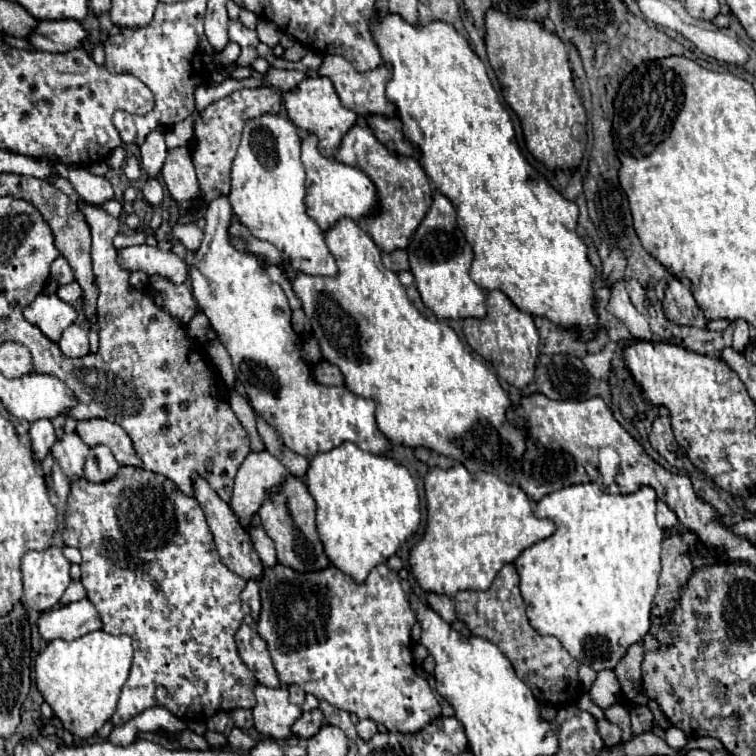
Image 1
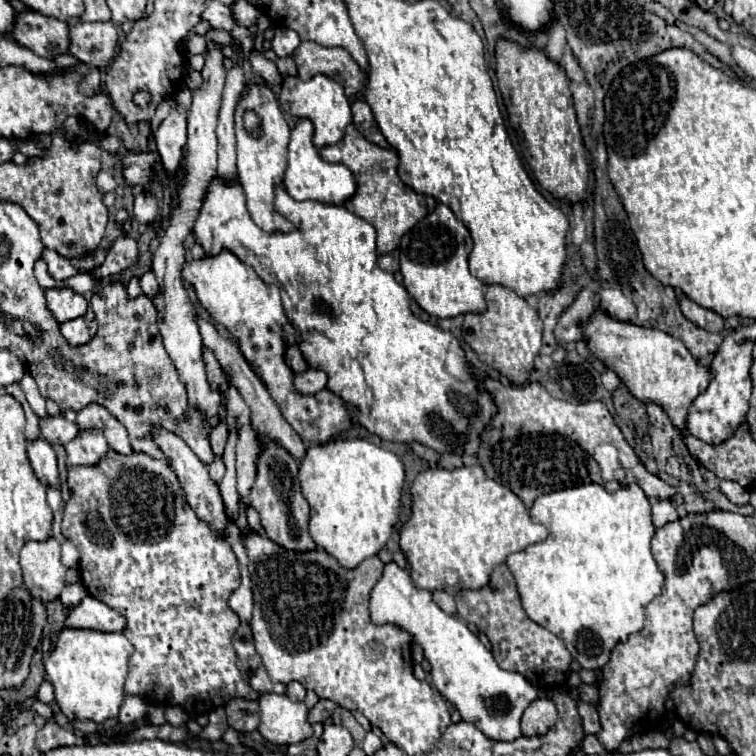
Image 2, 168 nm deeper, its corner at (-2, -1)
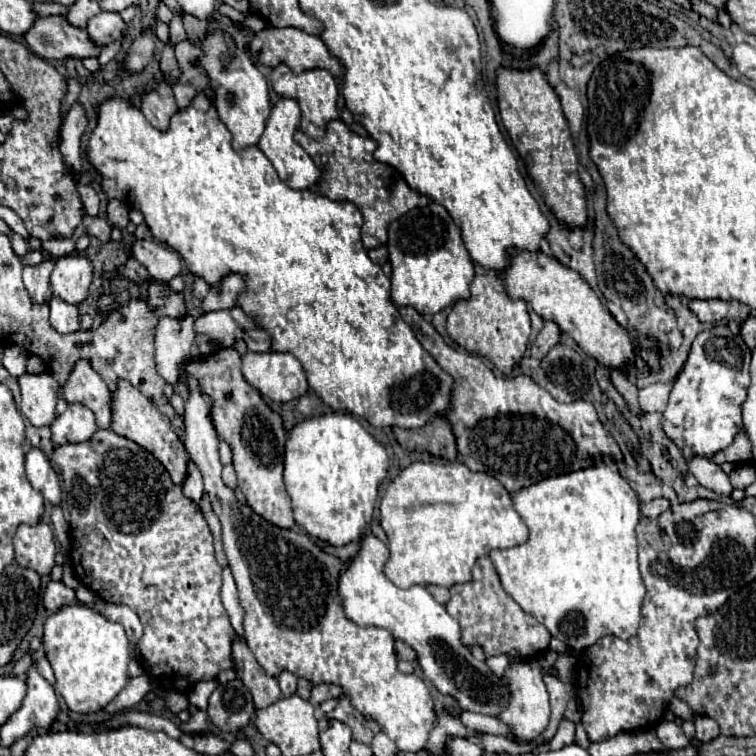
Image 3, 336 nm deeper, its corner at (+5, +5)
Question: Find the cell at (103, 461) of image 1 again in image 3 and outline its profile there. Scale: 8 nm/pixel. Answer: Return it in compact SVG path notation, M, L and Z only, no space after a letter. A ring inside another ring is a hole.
M69 404L67 410L51 424L55 446L87 442L87 438L91 438L95 430L97 426L93 412L81 404Z

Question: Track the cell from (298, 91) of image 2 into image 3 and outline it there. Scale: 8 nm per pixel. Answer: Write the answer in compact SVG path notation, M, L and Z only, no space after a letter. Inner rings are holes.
M279 64L273 68L269 82L281 98L293 98L299 104L299 108L301 108L301 130L307 136L311 136L315 140L323 138L327 122L339 118L339 110L337 110L339 90L337 90L335 78L327 70L305 70L301 74L295 74L285 64Z

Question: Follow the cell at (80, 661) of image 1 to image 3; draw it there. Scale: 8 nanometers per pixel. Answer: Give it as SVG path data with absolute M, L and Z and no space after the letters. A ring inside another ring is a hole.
M73 604L73 606L65 606L57 612L53 612L47 622L45 622L45 636L43 636L43 648L47 654L47 660L53 666L55 672L55 690L63 696L67 708L71 712L97 712L103 710L127 684L127 666L129 666L129 642L125 636L123 626L109 622L105 616L101 616L99 612L91 610L85 604Z

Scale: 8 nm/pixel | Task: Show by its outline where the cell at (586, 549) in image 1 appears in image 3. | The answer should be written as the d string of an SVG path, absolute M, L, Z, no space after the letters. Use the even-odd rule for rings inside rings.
M597 460L591 468L545 478L513 494L513 508L529 526L531 536L521 546L489 552L505 592L527 614L545 624L553 638L565 642L577 654L587 650L587 646L593 646L603 636L635 636L641 618L641 602L645 598L635 532L639 524L639 500L629 482L621 478L619 470Z

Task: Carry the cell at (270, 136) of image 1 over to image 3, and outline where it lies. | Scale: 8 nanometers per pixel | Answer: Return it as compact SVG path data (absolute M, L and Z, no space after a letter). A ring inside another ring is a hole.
M223 32L207 34L205 40L201 42L201 48L205 52L201 64L207 70L211 84L215 88L215 108L219 112L221 122L233 134L231 144L235 146L235 150L245 150L247 146L259 144L259 138L263 136L267 118L271 114L269 86L265 76L255 68L255 64L245 54L245 50L239 50L233 44L233 38Z

